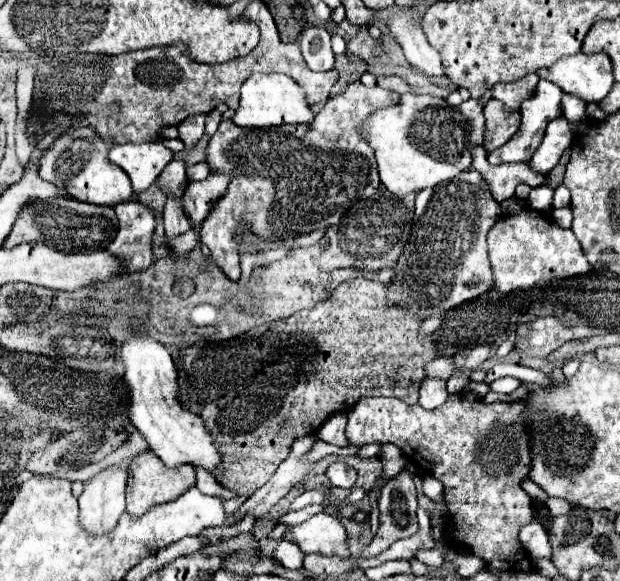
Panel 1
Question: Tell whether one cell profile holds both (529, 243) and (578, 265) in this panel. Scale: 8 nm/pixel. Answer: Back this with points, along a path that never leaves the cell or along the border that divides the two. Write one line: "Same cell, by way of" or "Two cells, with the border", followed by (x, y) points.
Same cell, by way of (540, 246), (561, 254), (566, 265)

